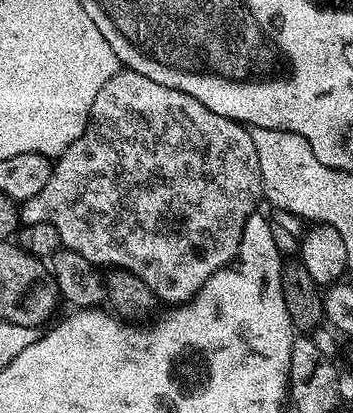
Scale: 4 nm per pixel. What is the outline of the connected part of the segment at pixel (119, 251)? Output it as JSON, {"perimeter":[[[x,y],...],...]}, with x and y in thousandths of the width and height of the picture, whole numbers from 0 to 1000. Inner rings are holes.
{"perimeter":[[[337,169],[283,208],[283,228],[272,228],[272,247],[261,247],[255,269],[255,295],[244,303],[244,329],[323,329],[312,339],[312,387],[244,387],[232,370],[229,346],[201,349],[184,368],[161,380],[150,400],[136,441],[91,479],[79,479],[57,504],[57,533],[65,545],[79,542],[147,542],[176,579],[173,598],[215,605],[215,615],[238,615],[249,634],[269,644],[326,644],[360,649],[419,702],[436,707],[450,729],[473,726],[467,734],[482,741],[501,741],[530,726],[547,724],[567,692],[578,688],[626,649],[640,646],[674,615],[674,598],[691,567],[691,547],[717,513],[734,511],[742,472],[742,433],[737,431],[737,392],[725,383],[725,354],[714,354],[708,310],[700,303],[677,300],[669,291],[649,291],[578,257],[578,247],[555,247],[544,228],[521,228],[521,218],[499,218],[487,208],[453,208],[453,199],[431,199],[431,189],[408,189],[408,179],[385,179],[365,169]]]}

